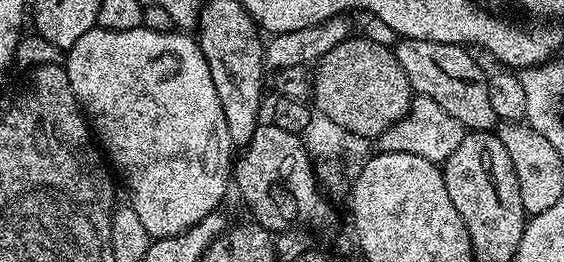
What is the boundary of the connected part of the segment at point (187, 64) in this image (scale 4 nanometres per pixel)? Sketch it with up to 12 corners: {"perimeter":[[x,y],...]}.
{"perimeter":[[86,31],[70,87],[153,239],[234,146],[199,40]]}

